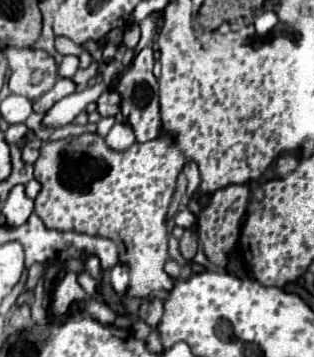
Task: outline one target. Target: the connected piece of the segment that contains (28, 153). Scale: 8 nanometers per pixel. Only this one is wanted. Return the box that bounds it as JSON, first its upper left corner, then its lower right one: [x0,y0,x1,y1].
[21,139,41,163]

